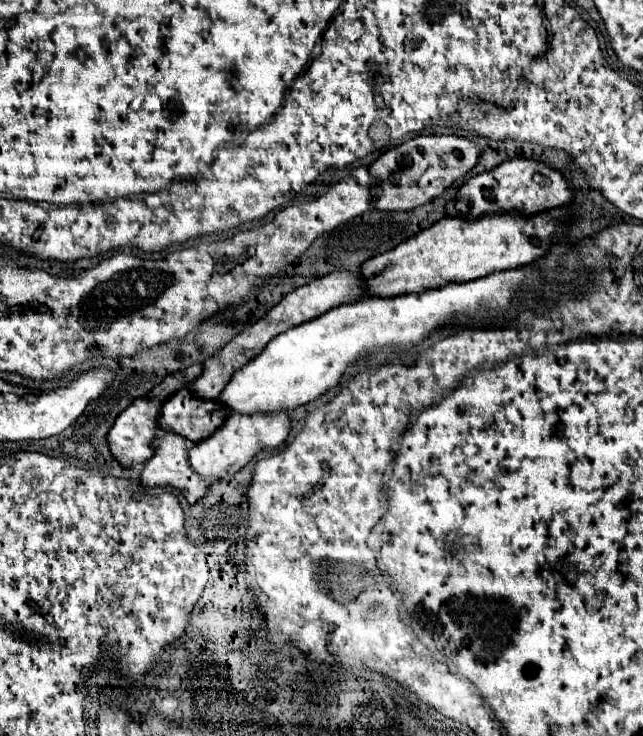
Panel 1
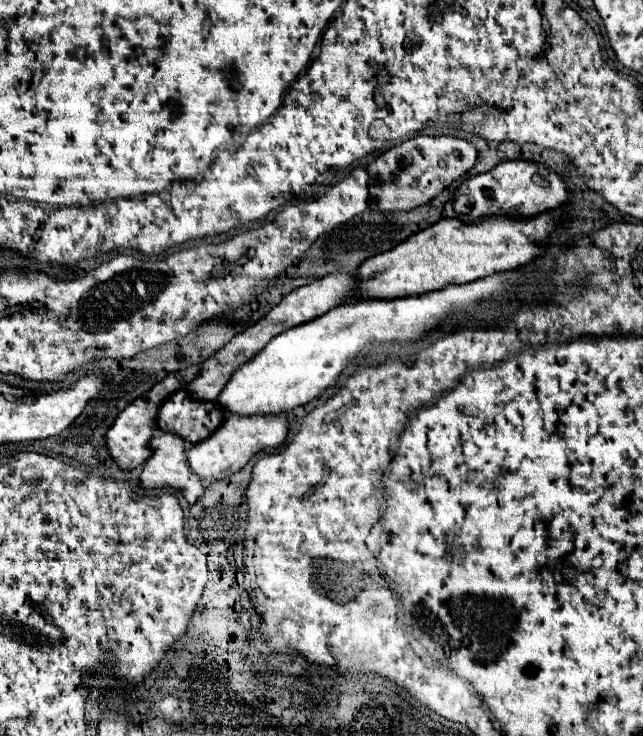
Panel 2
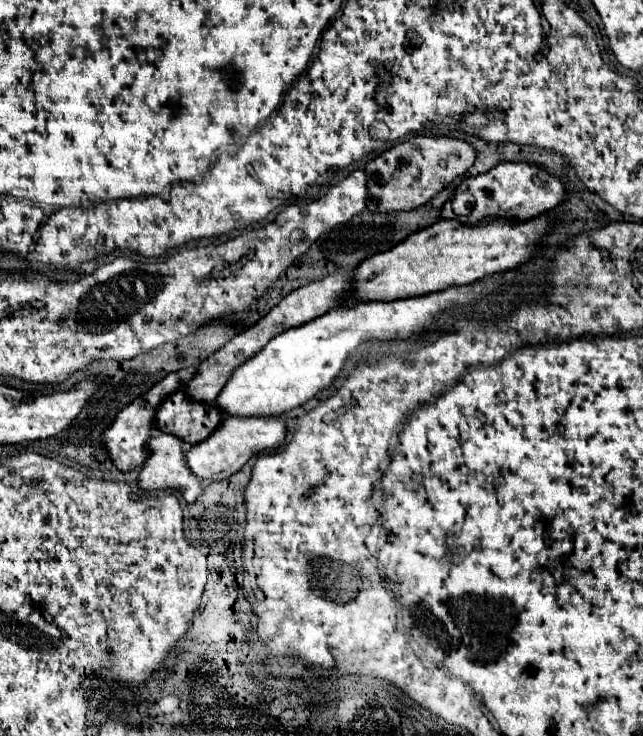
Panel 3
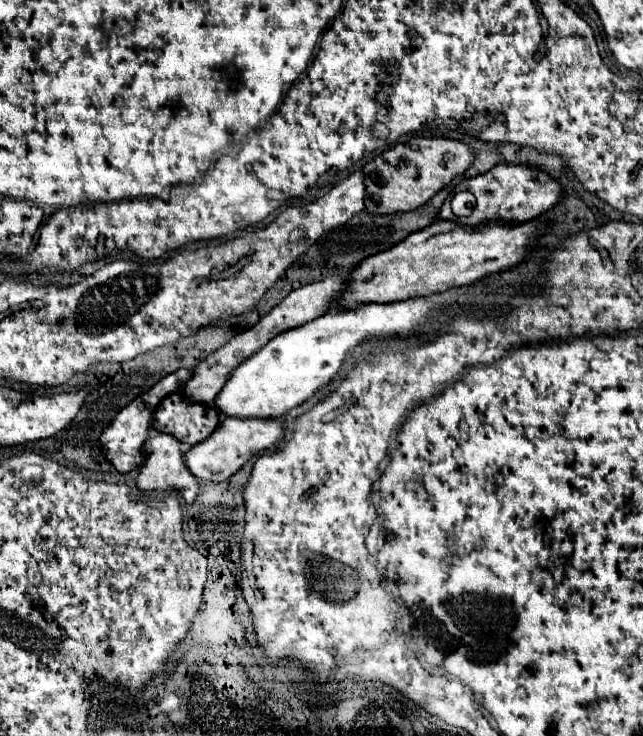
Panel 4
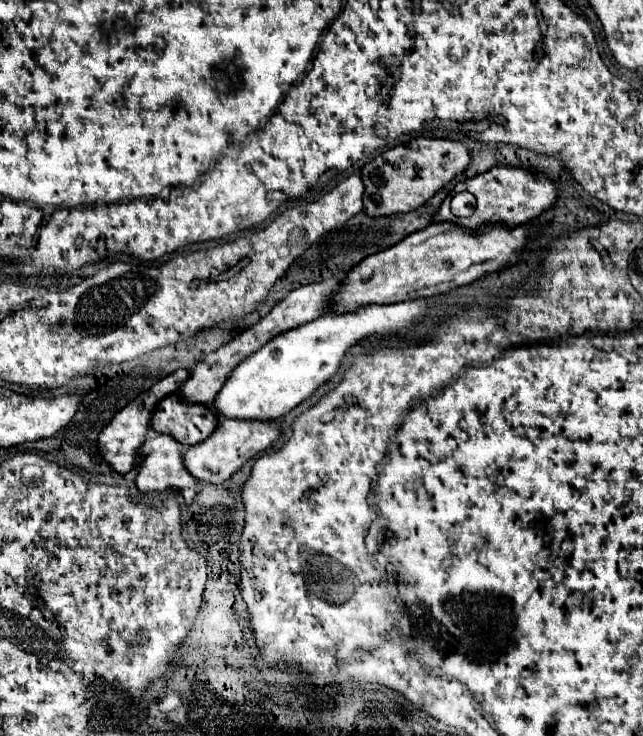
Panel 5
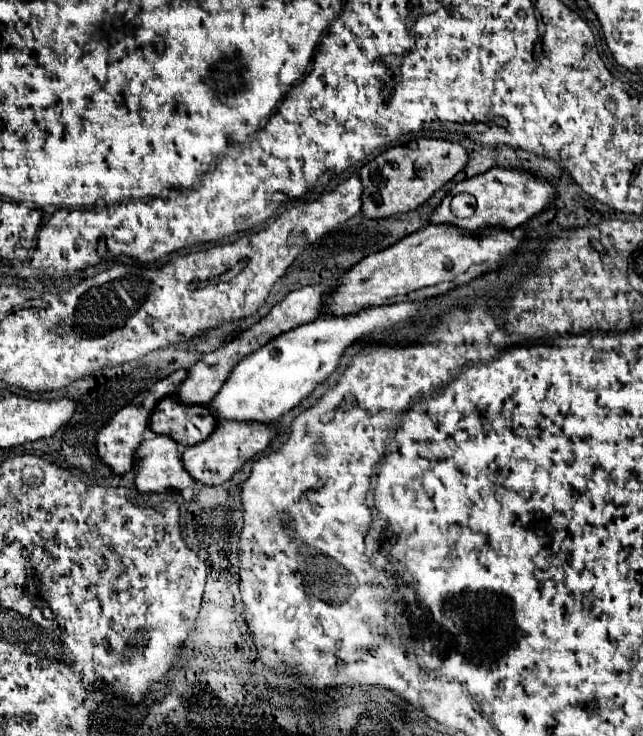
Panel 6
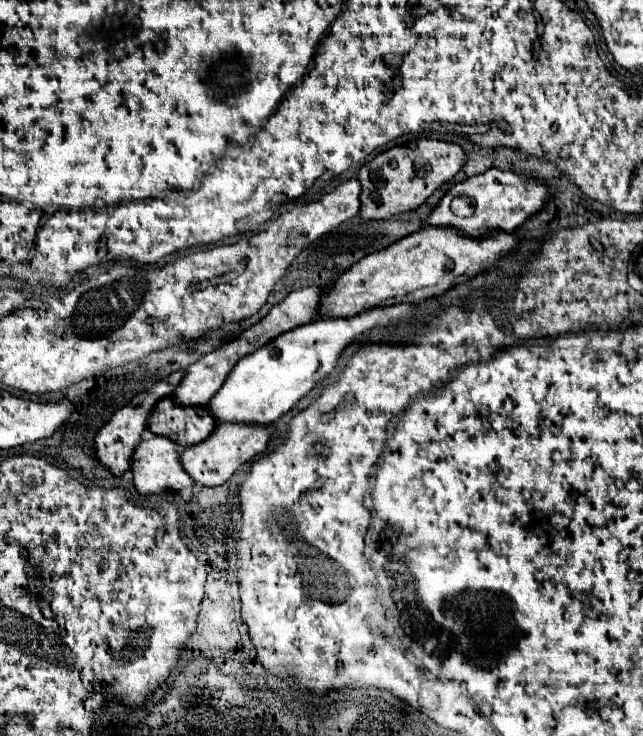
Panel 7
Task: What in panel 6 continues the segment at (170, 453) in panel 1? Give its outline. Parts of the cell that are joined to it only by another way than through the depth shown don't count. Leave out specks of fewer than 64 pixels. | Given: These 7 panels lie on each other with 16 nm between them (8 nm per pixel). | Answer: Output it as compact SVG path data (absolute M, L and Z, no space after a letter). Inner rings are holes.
M146 434L142 444L138 446L136 454L134 454L134 484L136 490L140 494L148 494L148 492L156 492L160 494L162 490L174 490L178 492L186 502L192 500L194 496L194 488L196 482L188 476L188 472L182 466L180 460L180 446L176 442L172 442L168 436L160 436L160 434Z

